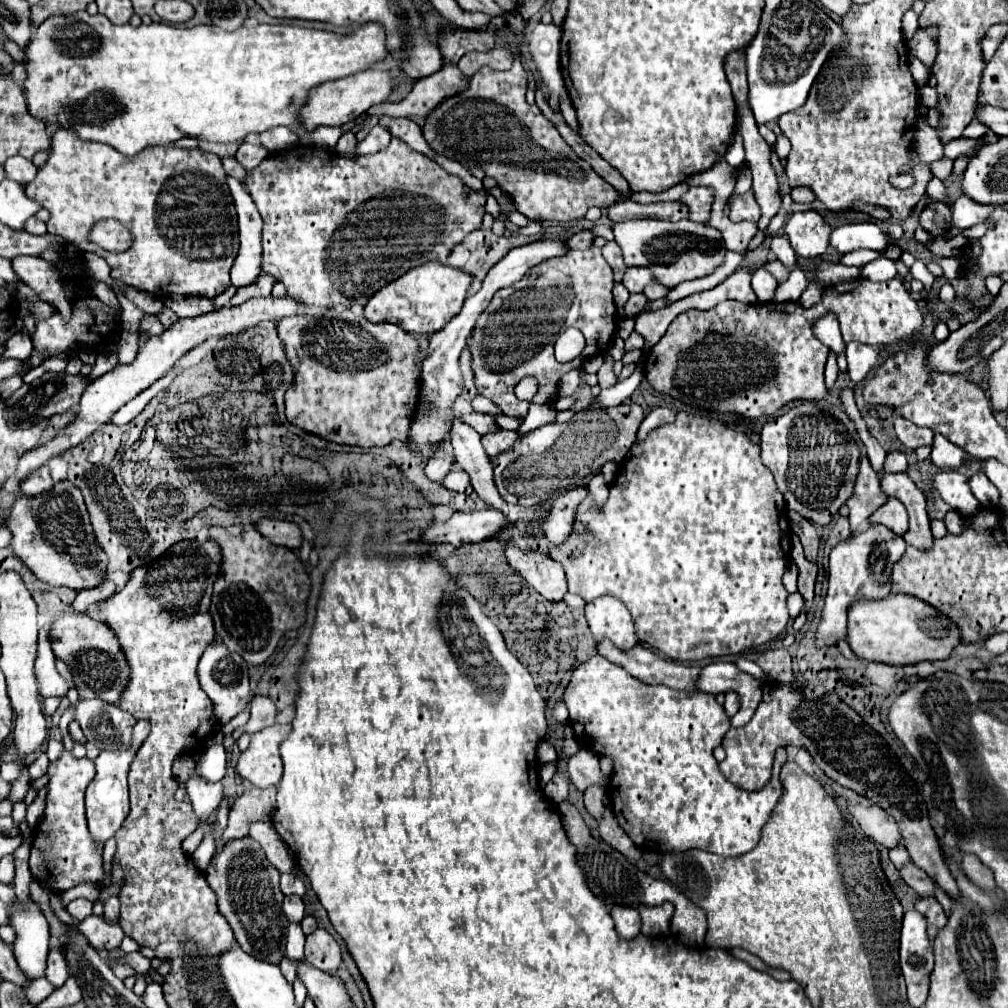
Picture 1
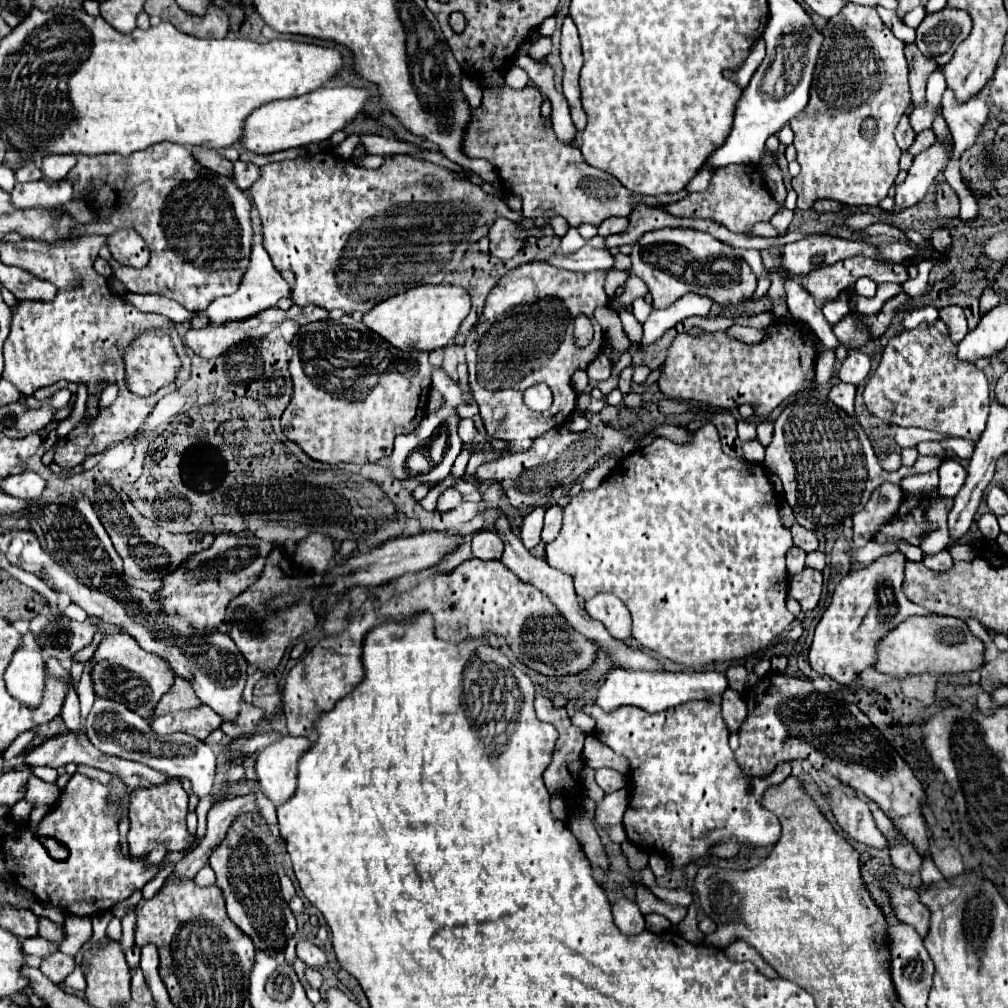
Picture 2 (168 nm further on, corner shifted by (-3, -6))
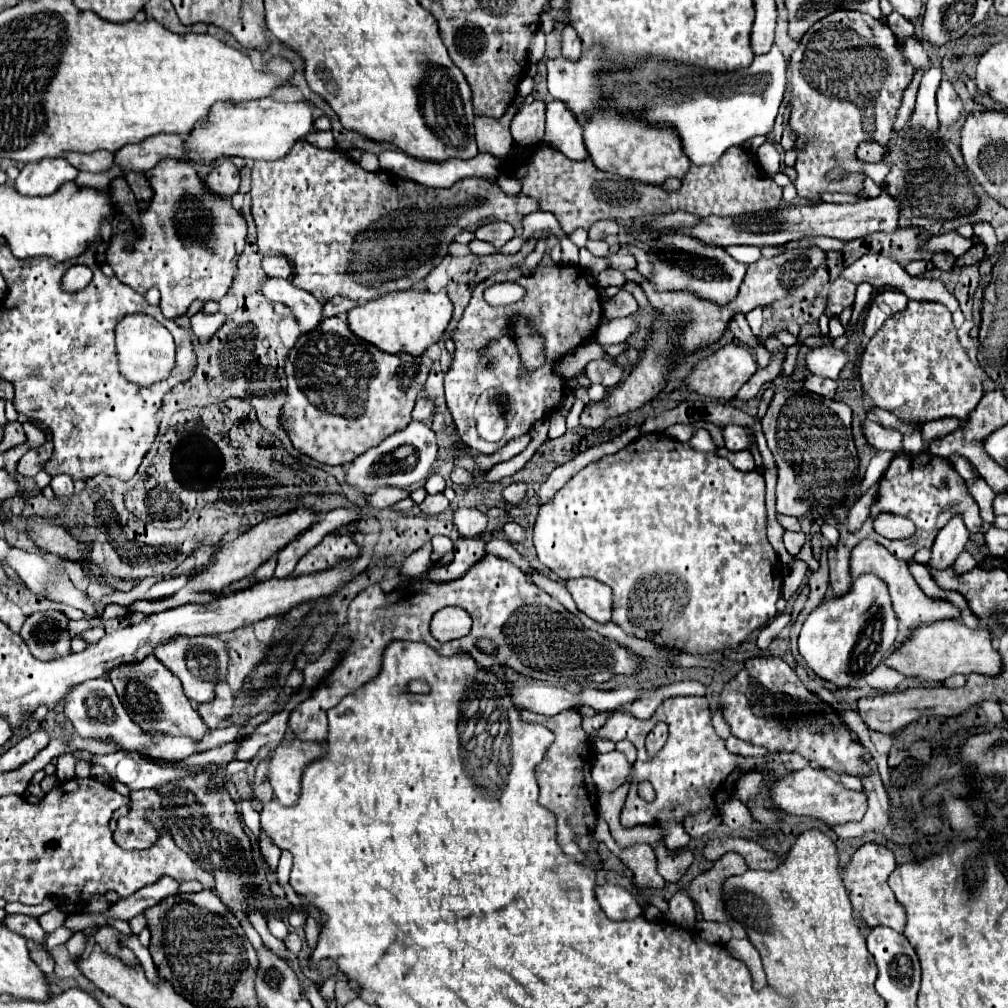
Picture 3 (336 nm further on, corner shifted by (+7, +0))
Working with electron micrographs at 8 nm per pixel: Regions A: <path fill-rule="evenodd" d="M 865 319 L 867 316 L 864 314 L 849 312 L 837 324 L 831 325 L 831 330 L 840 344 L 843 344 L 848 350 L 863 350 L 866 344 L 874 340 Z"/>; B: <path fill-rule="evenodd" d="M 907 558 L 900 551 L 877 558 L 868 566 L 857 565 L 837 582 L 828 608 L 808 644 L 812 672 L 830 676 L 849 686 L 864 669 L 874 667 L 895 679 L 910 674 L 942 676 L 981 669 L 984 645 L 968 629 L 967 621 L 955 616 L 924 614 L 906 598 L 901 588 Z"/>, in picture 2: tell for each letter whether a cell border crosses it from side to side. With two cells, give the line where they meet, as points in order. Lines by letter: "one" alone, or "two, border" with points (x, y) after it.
A: one
B: two, border (911, 616), (900, 621), (876, 643), (876, 661), (873, 666)

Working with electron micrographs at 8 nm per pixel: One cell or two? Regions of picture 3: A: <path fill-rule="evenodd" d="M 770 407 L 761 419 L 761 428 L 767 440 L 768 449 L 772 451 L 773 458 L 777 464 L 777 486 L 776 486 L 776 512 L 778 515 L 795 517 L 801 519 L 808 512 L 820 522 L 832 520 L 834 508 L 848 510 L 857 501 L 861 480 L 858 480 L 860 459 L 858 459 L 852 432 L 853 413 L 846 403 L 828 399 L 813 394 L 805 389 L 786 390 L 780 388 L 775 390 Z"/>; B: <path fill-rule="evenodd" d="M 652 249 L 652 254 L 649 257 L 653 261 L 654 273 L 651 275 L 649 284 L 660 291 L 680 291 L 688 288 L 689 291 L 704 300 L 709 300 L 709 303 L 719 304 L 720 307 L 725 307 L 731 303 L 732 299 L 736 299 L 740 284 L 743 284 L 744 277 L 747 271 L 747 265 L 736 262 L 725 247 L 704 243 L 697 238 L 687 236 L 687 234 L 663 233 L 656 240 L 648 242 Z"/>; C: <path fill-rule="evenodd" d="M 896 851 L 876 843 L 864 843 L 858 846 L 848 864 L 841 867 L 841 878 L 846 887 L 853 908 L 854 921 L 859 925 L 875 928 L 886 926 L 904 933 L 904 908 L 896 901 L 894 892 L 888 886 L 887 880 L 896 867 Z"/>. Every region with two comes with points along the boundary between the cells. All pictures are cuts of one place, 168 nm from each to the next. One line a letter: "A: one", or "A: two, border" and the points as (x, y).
A: one
B: one
C: one

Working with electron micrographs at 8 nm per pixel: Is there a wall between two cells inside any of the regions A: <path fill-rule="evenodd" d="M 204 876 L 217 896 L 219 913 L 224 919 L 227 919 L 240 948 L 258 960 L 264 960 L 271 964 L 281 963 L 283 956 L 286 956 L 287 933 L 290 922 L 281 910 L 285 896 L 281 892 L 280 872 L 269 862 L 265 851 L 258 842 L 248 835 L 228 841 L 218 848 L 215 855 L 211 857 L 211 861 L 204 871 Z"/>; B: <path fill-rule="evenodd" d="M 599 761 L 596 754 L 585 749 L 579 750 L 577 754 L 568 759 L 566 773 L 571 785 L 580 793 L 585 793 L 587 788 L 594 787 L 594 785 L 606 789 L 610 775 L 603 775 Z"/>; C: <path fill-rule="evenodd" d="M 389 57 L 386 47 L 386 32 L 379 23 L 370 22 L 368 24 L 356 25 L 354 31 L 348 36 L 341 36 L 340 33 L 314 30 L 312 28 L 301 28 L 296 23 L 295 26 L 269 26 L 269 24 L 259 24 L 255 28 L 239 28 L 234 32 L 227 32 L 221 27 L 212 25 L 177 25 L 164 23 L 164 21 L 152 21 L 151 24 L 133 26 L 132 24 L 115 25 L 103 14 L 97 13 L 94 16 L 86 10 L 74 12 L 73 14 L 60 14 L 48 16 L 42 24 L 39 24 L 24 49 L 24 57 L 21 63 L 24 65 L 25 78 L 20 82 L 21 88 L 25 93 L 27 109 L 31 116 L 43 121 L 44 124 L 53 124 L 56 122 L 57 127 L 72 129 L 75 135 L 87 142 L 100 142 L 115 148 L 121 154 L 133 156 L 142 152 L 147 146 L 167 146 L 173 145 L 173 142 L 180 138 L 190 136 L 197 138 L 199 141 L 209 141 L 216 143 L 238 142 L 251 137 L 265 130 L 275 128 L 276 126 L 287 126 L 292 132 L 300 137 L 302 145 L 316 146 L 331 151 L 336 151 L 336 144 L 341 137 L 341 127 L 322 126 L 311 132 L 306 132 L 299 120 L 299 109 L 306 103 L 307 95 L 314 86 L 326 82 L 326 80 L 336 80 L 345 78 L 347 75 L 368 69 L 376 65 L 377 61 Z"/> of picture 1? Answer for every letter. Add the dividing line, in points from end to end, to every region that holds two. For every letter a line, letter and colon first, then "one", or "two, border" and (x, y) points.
A: one
B: one
C: one

